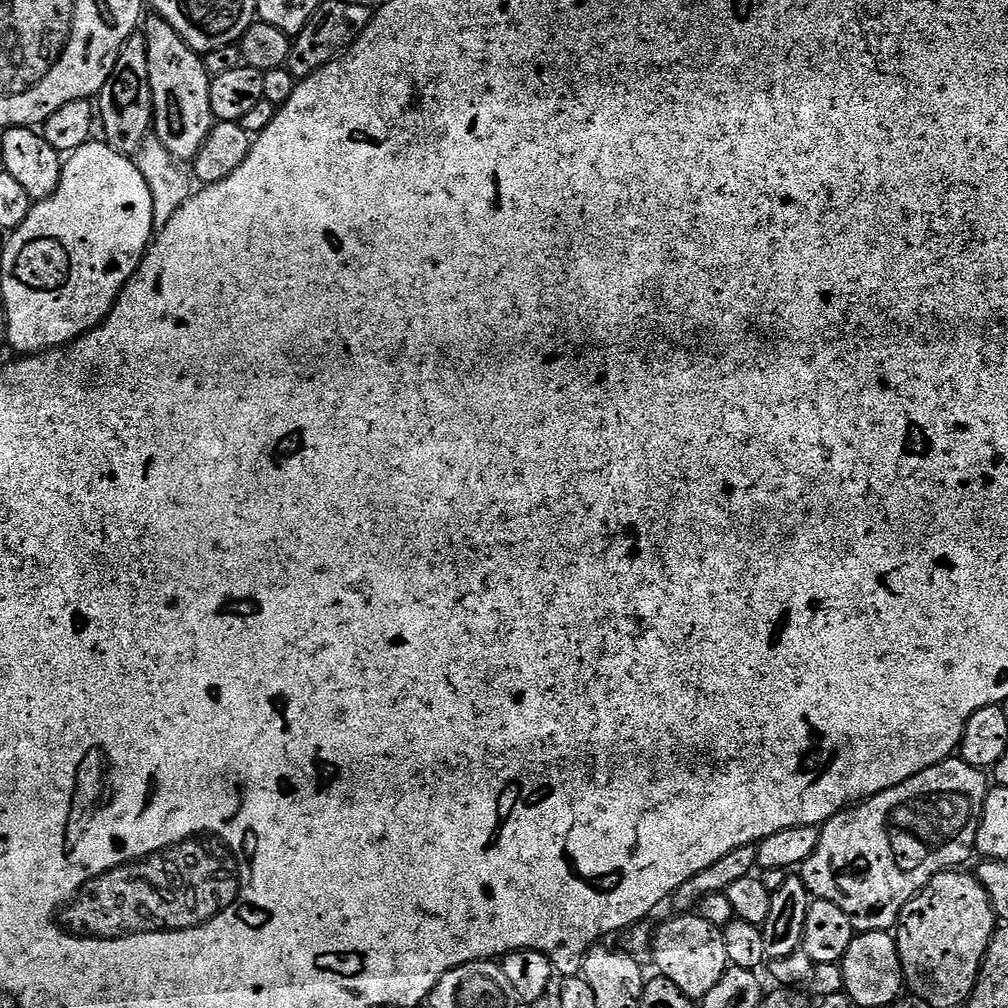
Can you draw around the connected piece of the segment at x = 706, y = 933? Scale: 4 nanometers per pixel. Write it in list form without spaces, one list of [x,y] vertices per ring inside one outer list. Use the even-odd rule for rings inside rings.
[[[676,914],[673,917],[655,929],[650,956],[656,959],[655,971],[659,975],[674,982],[674,986],[678,986],[678,990],[693,1002],[699,1002],[714,990],[714,986],[718,986],[722,974],[730,967],[724,934],[698,914]]]

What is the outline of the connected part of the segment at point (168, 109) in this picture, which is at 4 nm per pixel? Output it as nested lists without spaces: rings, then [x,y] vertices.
[[[152,14],[143,21],[142,31],[148,43],[154,136],[162,142],[162,146],[166,146],[166,150],[170,150],[170,154],[174,154],[176,160],[191,162],[195,160],[198,150],[202,150],[202,142],[206,142],[214,123],[214,117],[210,110],[210,86],[212,81],[201,53],[193,50],[180,37],[178,30],[174,30],[174,26],[170,26],[170,22],[166,22],[161,16]]]

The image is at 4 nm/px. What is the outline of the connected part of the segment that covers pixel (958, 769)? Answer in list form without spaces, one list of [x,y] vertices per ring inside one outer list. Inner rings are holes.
[[[949,758],[914,774],[906,782],[882,794],[861,800],[837,816],[831,816],[820,828],[818,850],[802,866],[802,879],[817,900],[842,906],[857,933],[886,932],[897,927],[902,910],[917,892],[928,885],[929,876],[964,866],[974,856],[976,835],[990,787],[981,769],[959,758]]]

